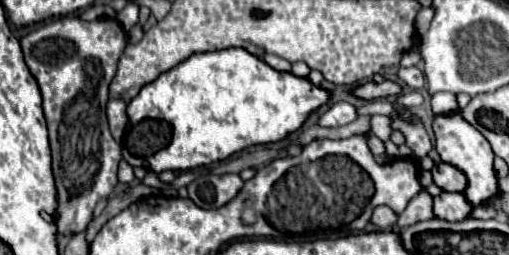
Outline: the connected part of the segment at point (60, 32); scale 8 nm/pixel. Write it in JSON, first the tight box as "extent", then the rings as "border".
{"extent":[20,17,126,233],"border":[[[56,17],[44,21],[34,31],[26,33],[20,39],[24,61],[34,75],[34,79],[40,85],[42,91],[42,107],[48,121],[48,133],[50,133],[50,145],[52,145],[52,171],[56,179],[58,189],[58,233],[80,233],[86,229],[86,225],[92,219],[92,211],[98,205],[98,201],[108,199],[116,185],[116,169],[122,159],[122,149],[114,141],[110,129],[108,129],[108,117],[106,117],[106,105],[110,101],[108,89],[116,75],[120,55],[126,49],[126,33],[122,25],[116,19],[98,19],[98,21],[82,21],[78,17]]]}

